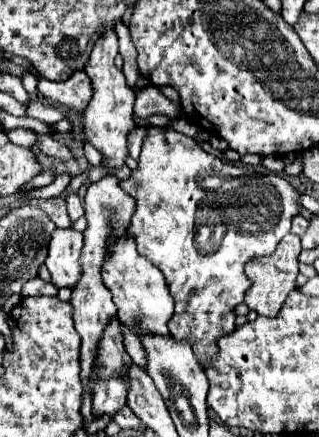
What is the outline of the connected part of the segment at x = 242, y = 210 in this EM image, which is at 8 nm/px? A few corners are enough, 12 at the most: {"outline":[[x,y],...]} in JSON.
{"outline":[[147,127],[127,235],[203,367],[243,265],[301,209],[281,175]]}

